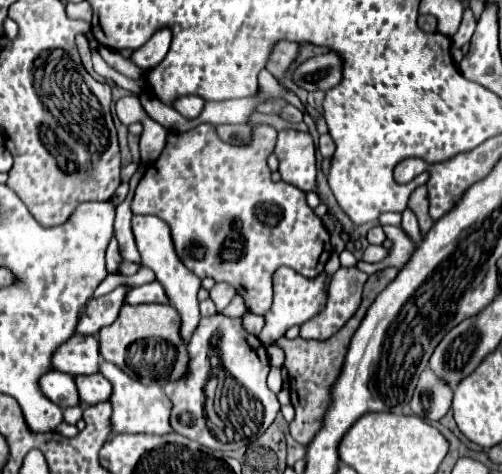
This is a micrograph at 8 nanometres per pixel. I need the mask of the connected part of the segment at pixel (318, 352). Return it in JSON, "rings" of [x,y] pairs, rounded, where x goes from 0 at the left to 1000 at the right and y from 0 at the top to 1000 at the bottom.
{"rings":[[[773,563],[765,572],[753,572],[745,580],[733,584],[733,597],[725,601],[725,622],[721,622],[721,639],[709,656],[709,665],[669,703],[661,707],[653,719],[606,719],[602,711],[590,711],[590,715],[558,715],[554,728],[566,736],[570,745],[570,766],[566,774],[574,778],[574,791],[578,791],[578,812],[582,812],[582,842],[586,842],[586,863],[590,863],[590,880],[586,888],[578,892],[578,918],[594,930],[594,935],[606,935],[614,939],[625,918],[637,909],[641,901],[641,888],[645,888],[645,867],[653,867],[657,850],[661,850],[661,812],[665,804],[673,800],[669,791],[677,791],[677,778],[685,770],[685,753],[689,753],[689,741],[693,741],[693,728],[697,728],[697,715],[701,707],[709,703],[717,677],[725,673],[733,648],[741,643],[741,635],[749,631],[753,618],[765,614],[765,605],[773,597],[781,597],[793,580],[793,568],[785,563]]]}

